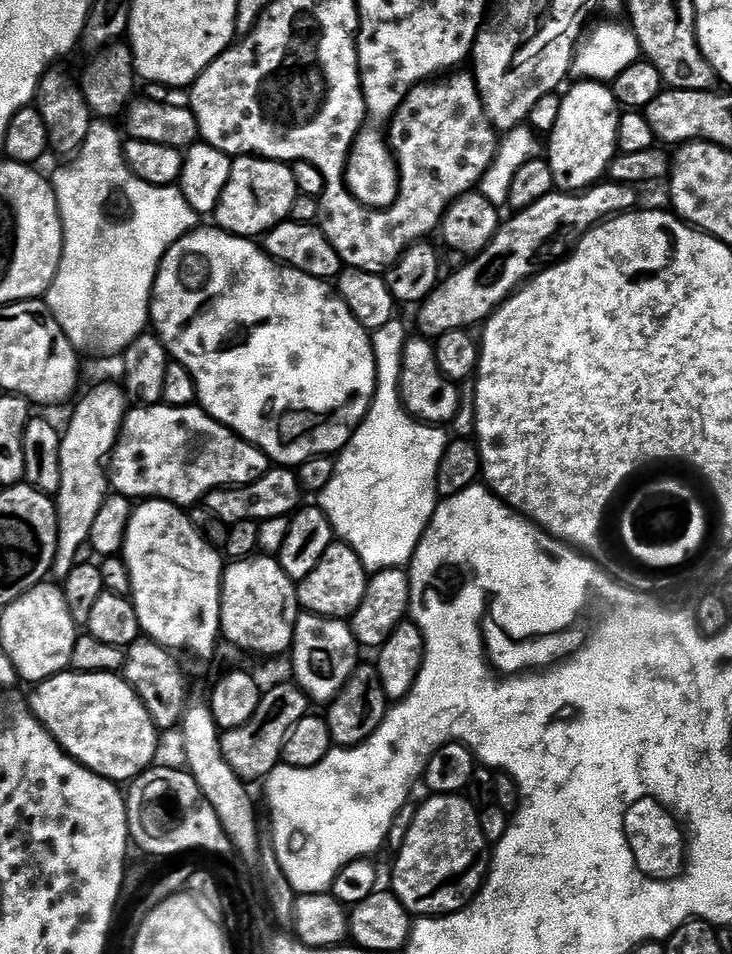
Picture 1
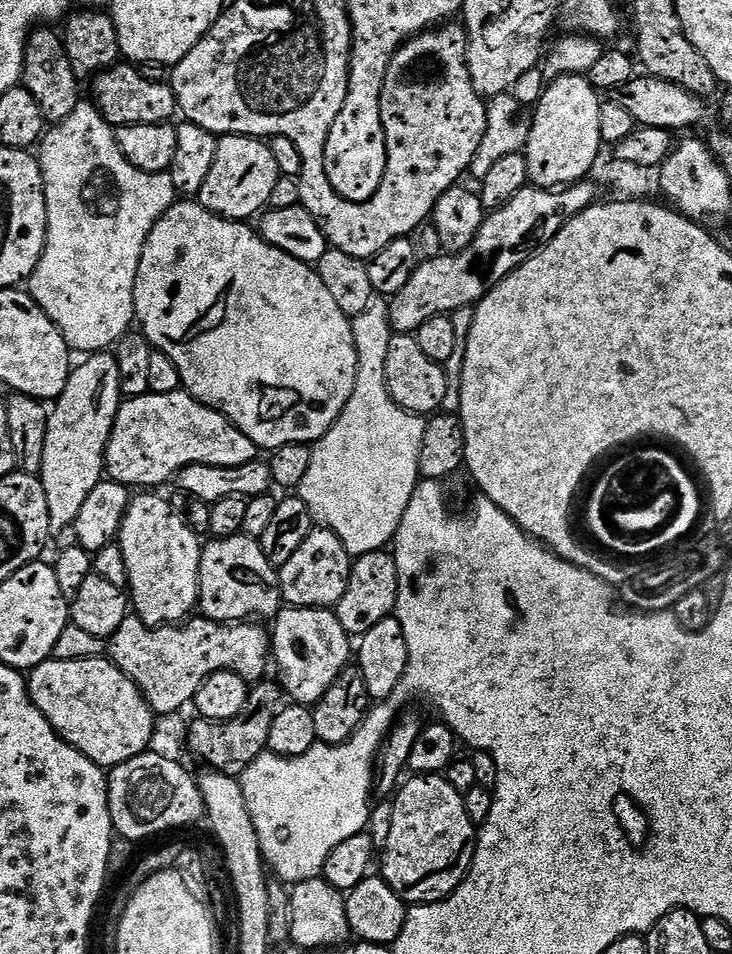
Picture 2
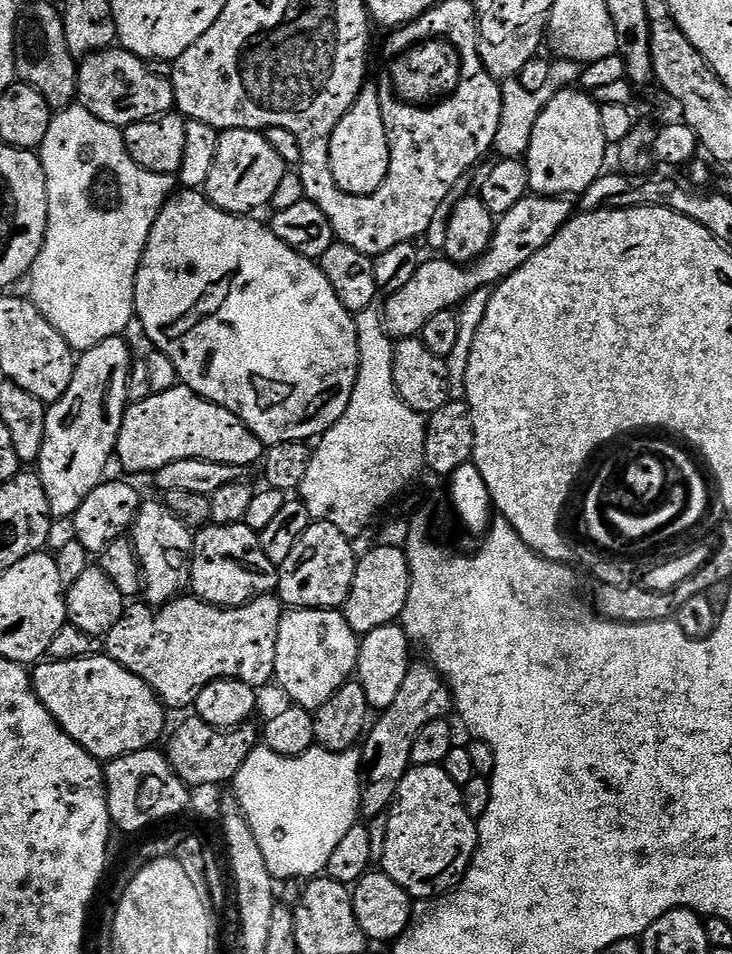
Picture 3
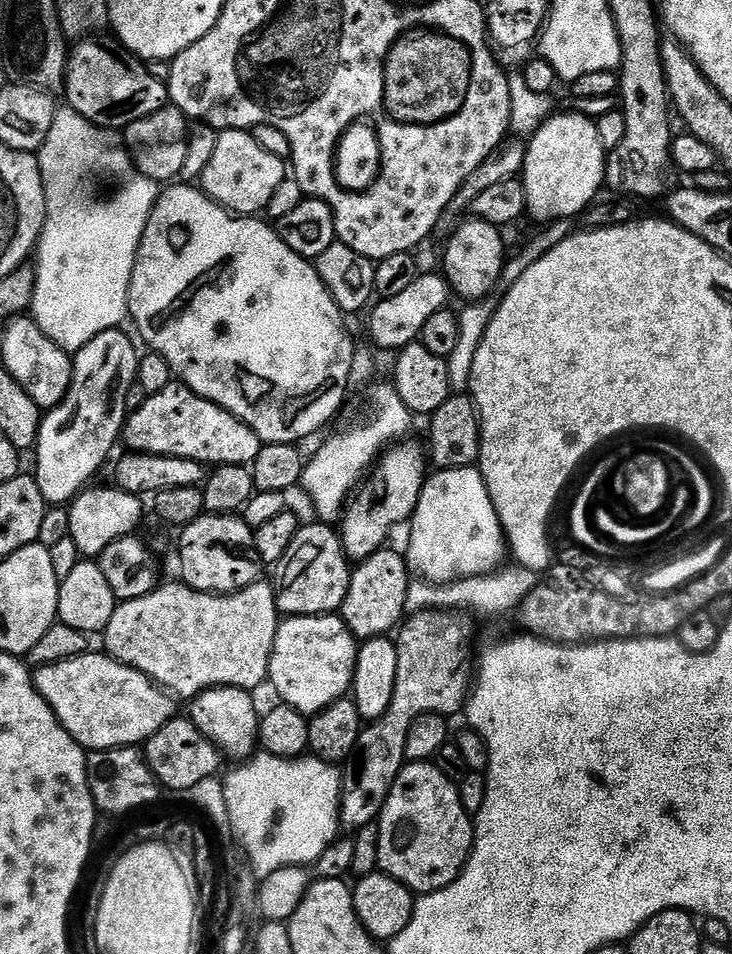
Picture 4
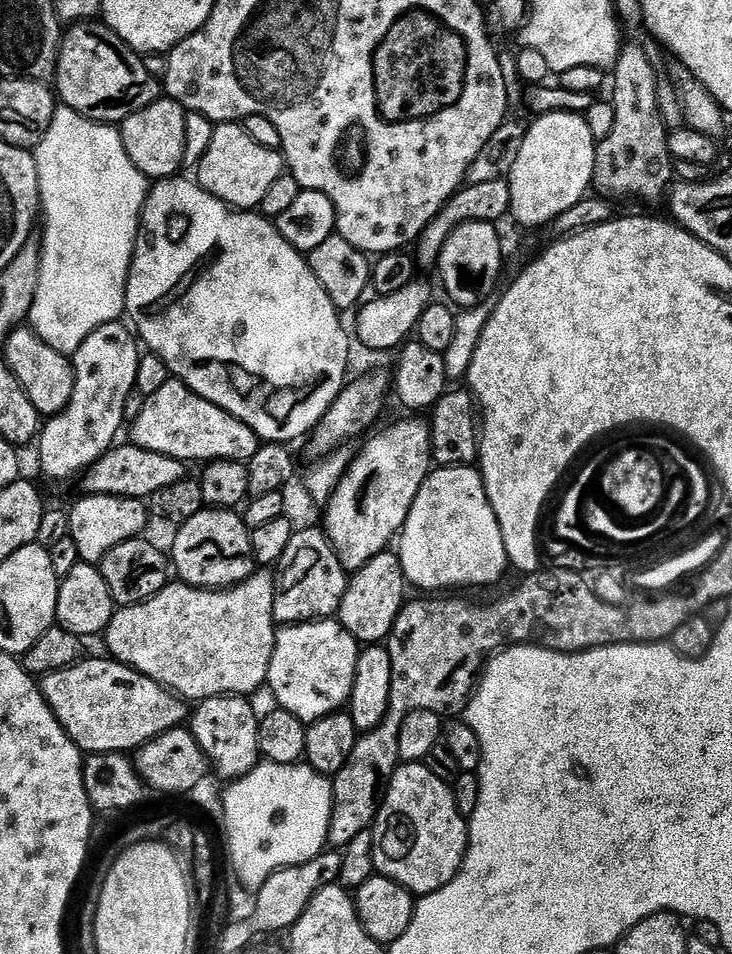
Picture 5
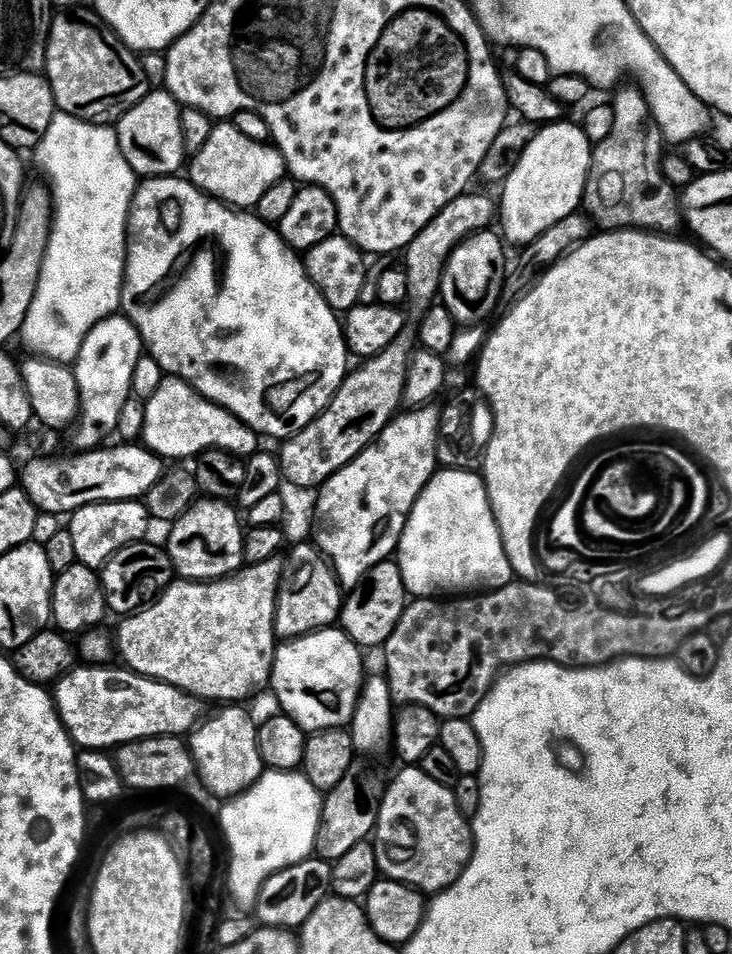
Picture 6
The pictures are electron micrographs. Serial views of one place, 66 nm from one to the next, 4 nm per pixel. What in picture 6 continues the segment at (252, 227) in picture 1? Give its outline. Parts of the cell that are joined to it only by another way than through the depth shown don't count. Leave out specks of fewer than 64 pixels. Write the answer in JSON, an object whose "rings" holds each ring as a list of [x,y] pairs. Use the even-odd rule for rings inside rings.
{"rings":[[[232,122],[217,123],[210,138],[206,138],[206,146],[202,146],[202,150],[191,157],[186,168],[187,179],[200,191],[211,194],[237,210],[251,209],[253,200],[264,195],[264,188],[268,188],[268,184],[274,186],[272,180],[276,180],[276,176],[280,179],[286,176],[284,156],[279,148],[268,144],[247,136]]]}

